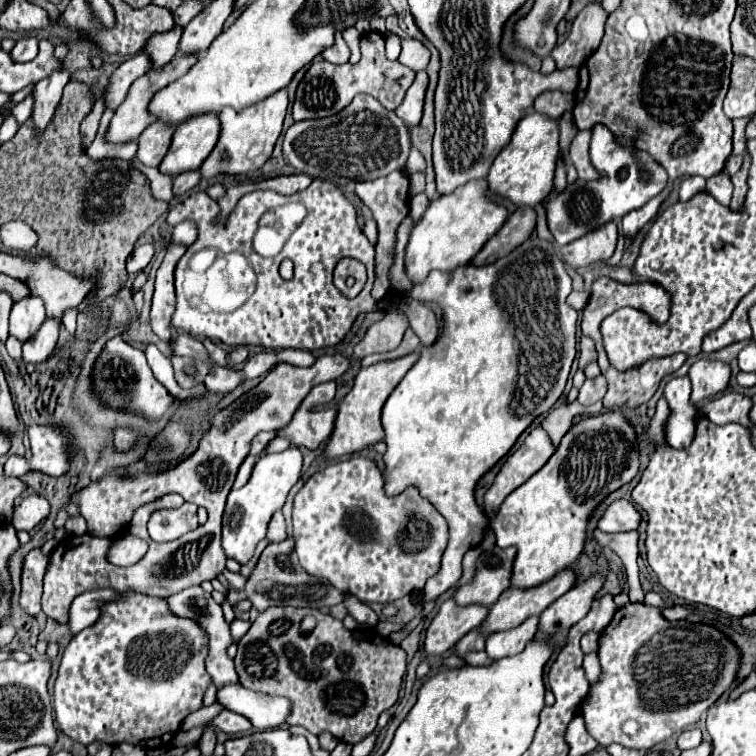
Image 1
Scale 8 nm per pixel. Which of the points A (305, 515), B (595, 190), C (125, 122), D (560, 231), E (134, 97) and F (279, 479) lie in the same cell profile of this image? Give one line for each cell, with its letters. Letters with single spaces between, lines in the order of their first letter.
A
B D
C E
F

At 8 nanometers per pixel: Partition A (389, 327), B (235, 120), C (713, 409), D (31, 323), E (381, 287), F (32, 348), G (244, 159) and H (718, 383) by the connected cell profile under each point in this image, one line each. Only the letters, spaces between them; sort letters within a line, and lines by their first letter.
A
B G
C
D
E
F
H

